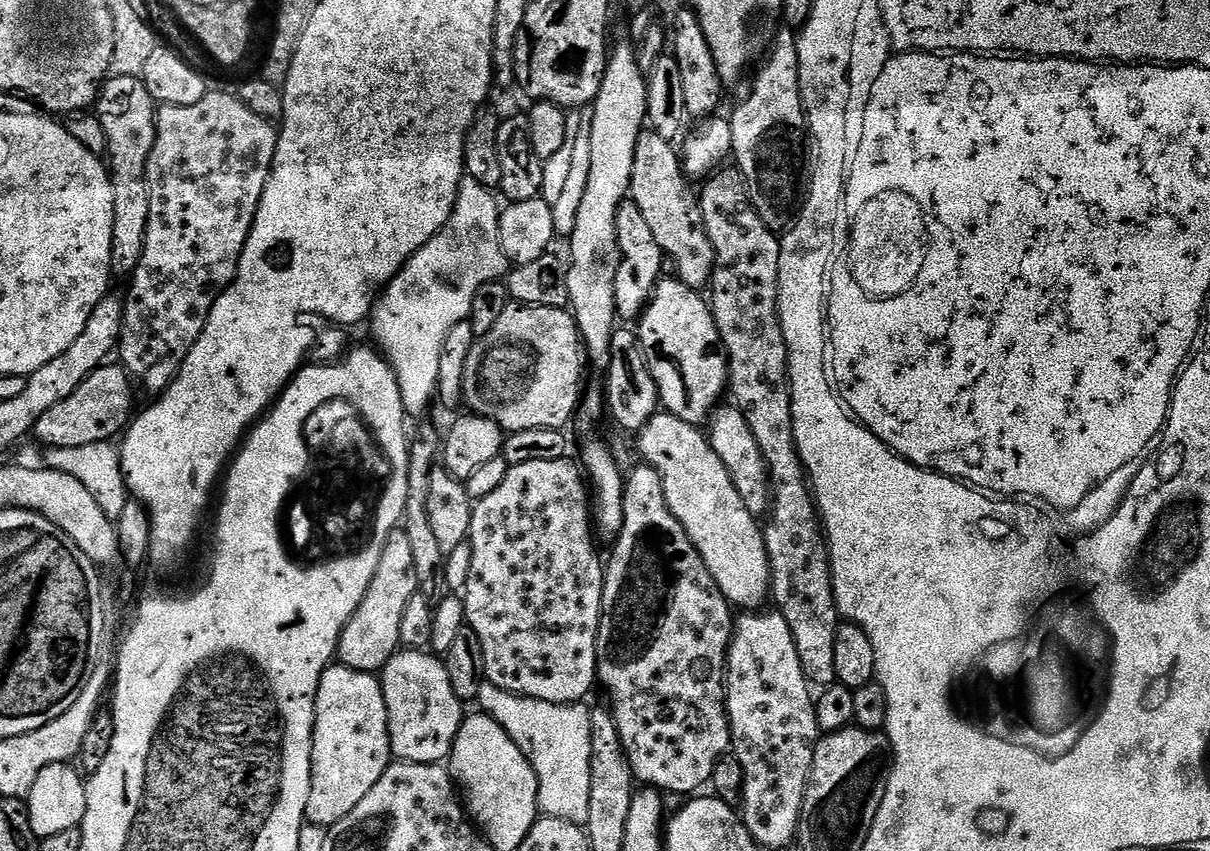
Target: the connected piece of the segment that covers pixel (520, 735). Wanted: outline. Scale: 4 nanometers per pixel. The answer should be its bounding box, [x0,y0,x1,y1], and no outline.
[479,682,591,825]

